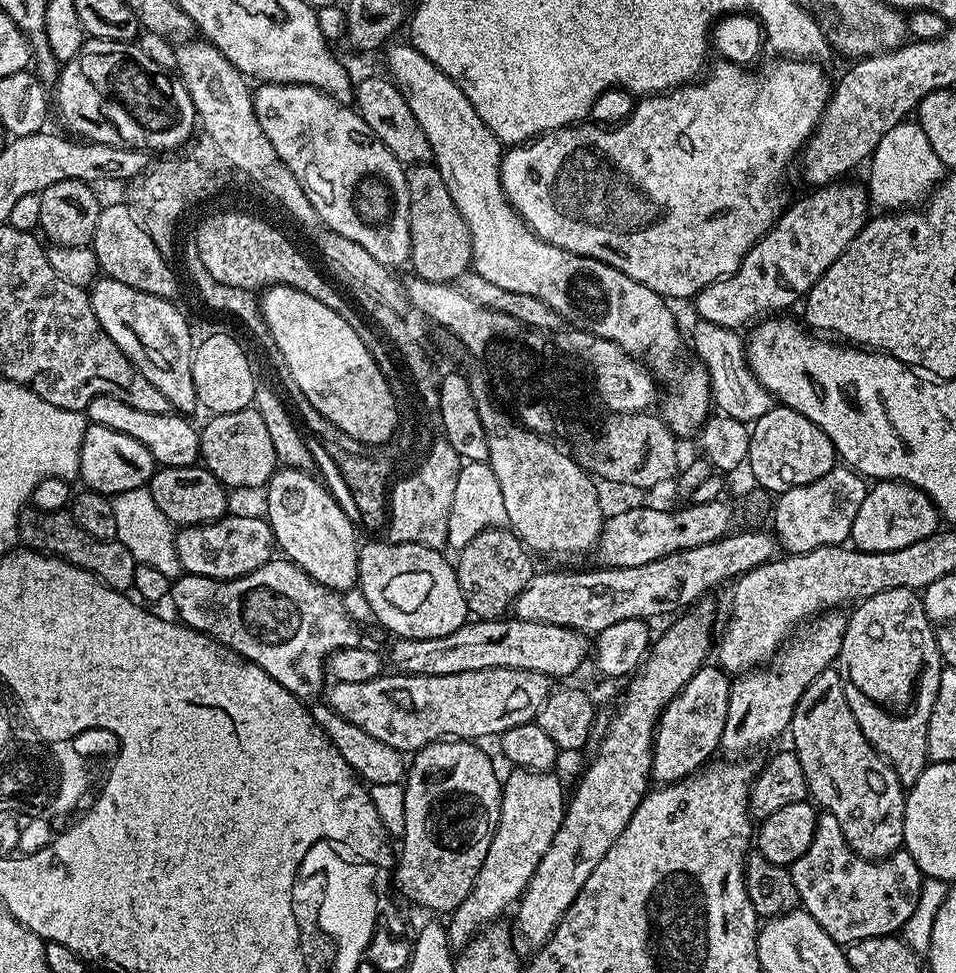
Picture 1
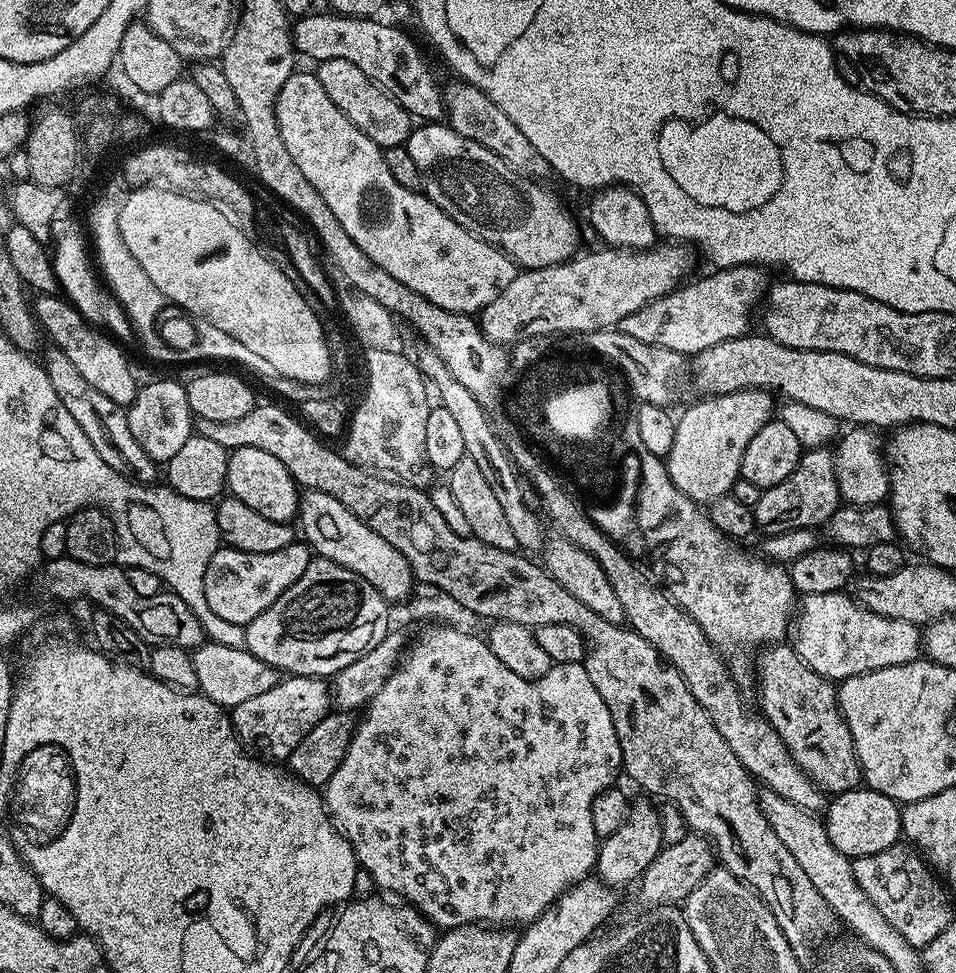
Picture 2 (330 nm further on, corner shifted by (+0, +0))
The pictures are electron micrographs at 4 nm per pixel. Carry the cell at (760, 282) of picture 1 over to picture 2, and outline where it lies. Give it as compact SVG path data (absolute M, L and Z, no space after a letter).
M754 264L712 270L709 276L693 284L677 286L662 298L642 306L642 310L626 314L618 328L641 342L665 347L691 358L710 346L718 346L718 342L733 340L749 331L752 307L761 303L770 284L764 272L763 267Z

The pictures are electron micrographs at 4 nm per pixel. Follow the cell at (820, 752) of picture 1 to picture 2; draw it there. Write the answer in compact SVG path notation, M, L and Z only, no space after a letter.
M781 642L765 647L758 656L758 688L760 684L759 711L774 726L774 730L786 742L786 748L798 762L798 766L825 793L848 792L862 784L858 754L854 750L854 738L850 738L850 726L846 726L844 716L838 707L838 688L833 681L822 674L810 670L800 661L791 643Z

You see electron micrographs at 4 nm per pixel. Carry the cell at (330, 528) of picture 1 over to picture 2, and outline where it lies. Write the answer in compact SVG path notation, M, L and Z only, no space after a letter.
M254 446L231 449L226 488L235 499L246 502L250 510L262 514L262 518L270 518L279 524L287 524L297 519L301 493L296 480L290 470L286 470L286 466L282 466L282 462L274 458L274 454L266 454L266 450L254 450Z

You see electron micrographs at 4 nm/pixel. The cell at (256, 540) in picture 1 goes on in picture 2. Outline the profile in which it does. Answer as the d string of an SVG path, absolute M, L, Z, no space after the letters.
M293 542L290 546L274 550L270 554L254 554L221 546L210 558L210 566L204 568L206 606L210 606L210 610L225 622L241 626L249 624L251 620L258 618L258 614L262 614L262 610L269 608L284 591L294 586L298 578L302 578L302 573L313 558L312 549L304 542Z

